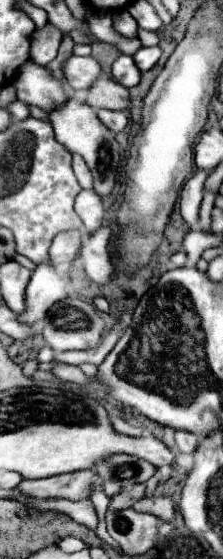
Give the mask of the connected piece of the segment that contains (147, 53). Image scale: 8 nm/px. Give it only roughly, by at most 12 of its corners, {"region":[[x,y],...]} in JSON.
{"region":[[160,46],[142,48],[134,54],[140,72],[148,70],[162,56]]}

